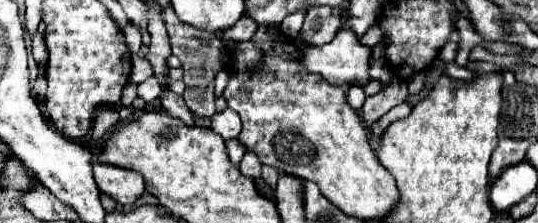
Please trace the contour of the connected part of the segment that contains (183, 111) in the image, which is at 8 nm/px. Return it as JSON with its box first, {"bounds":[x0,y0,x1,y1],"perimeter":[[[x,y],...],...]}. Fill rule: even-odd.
{"bounds":[161,92,195,126],"perimeter":[[[165,92],[165,96],[163,96],[163,100],[161,100],[161,108],[169,114],[169,116],[175,116],[175,118],[179,118],[181,122],[185,122],[187,126],[191,126],[191,124],[195,124],[193,122],[193,114],[189,112],[189,108],[183,104],[183,98],[179,96],[179,94],[175,94],[175,92]]]}

